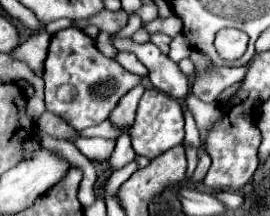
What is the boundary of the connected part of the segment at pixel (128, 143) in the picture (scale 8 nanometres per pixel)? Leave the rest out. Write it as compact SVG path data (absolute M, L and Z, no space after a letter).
M124 127L122 129L122 135L116 141L114 153L108 159L108 165L110 165L110 169L120 169L120 167L124 167L130 161L136 161L138 167L146 167L150 163L146 157L140 157L140 155L134 153L132 139L130 139L130 127Z

